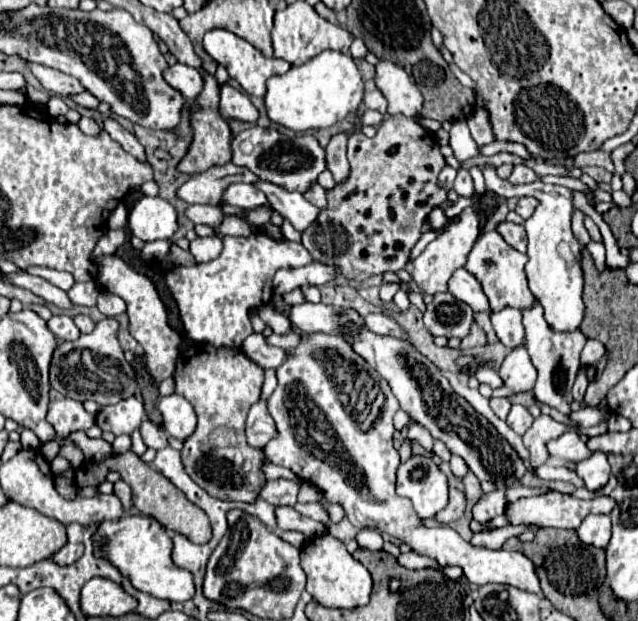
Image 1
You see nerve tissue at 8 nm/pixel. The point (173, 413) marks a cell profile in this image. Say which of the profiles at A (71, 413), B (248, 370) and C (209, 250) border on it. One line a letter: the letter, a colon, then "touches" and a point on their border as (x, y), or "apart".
A: apart
B: touches (194, 412)
C: apart

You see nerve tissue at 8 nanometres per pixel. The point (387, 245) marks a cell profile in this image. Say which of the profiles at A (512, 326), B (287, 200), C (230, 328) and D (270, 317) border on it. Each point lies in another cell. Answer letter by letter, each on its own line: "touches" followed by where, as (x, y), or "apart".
A: apart
B: touches (312, 223)
C: touches (307, 250)
D: apart

